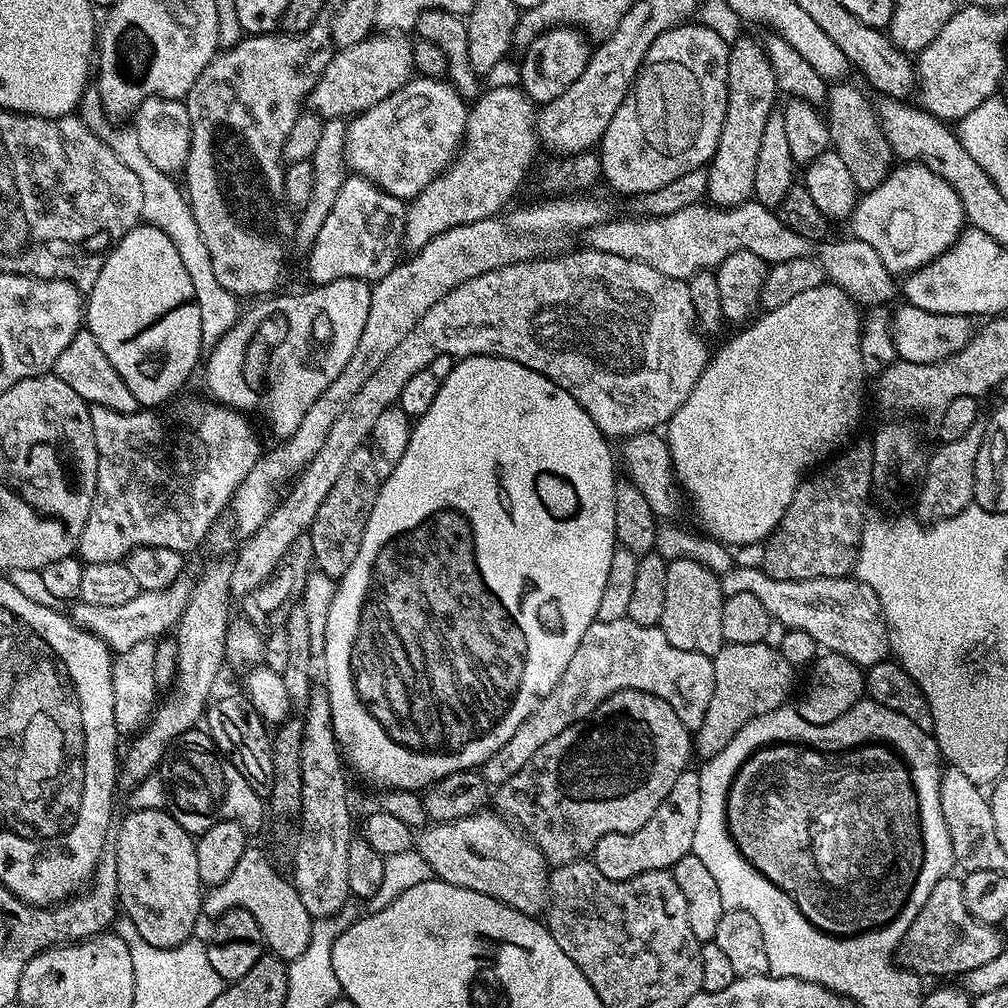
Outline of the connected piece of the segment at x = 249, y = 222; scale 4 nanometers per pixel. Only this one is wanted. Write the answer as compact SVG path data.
M328 22L312 24L304 32L265 34L263 36L245 35L237 40L235 44L225 47L223 51L213 56L206 66L206 70L202 70L202 74L198 74L194 86L190 86L188 91L186 105L190 118L189 156L186 158L182 169L182 177L184 176L182 184L186 189L187 201L192 207L194 222L197 223L202 241L204 241L209 251L209 260L213 263L217 282L219 286L224 287L226 291L237 298L243 298L243 296L264 298L275 293L272 291L280 284L280 275L284 272L284 236L290 235L291 232L293 235L294 232L294 220L293 217L292 220L288 217L290 212L286 207L283 194L283 176L286 167L283 148L290 138L290 130L293 129L296 120L299 119L308 96L314 90L314 86L322 74L322 70L326 70L333 51L332 26Z

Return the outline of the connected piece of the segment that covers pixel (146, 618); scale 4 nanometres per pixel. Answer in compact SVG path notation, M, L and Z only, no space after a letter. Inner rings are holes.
M176 581L165 592L140 592L130 602L124 602L119 606L93 606L80 600L72 606L74 608L70 610L70 615L76 625L107 642L115 653L122 654L139 642L159 639L175 629L189 601L191 585L185 582Z

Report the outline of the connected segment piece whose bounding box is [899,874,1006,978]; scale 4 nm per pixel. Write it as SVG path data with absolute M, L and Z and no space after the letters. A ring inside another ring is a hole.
M956 874L941 878L938 886L930 890L926 906L918 910L918 918L908 928L899 951L904 952L907 967L921 977L956 976L963 977L965 972L974 970L974 966L983 966L985 962L994 962L1006 947L1006 941L1000 937L999 927L984 924L976 920L970 910L966 910L964 881Z

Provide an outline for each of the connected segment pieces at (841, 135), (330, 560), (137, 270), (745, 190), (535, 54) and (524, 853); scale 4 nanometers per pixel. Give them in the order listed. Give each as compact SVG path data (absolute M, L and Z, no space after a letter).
M836 82L828 89L826 101L828 133L831 147L838 154L838 158L846 162L850 170L850 178L854 178L857 189L865 193L882 186L882 182L894 167L894 157L892 148L884 137L873 101L868 101L868 96L862 89L848 83Z
M368 446L350 454L346 466L342 466L342 474L338 474L338 480L326 494L326 500L318 506L318 514L310 529L315 571L328 575L335 582L346 574L346 570L350 570L354 558L358 558L360 539L380 492L382 482L378 478L378 470L374 470L375 461L375 455Z
M141 223L128 231L105 255L92 291L86 296L86 328L121 375L122 381L126 382L130 393L145 409L152 410L160 406L156 404L166 403L191 378L196 363L198 368L202 360L201 315L194 285L182 266L181 255L166 233L152 224Z
M747 34L730 44L728 53L728 101L726 118L720 141L707 167L707 199L718 208L735 208L753 199L754 166L758 166L758 149L762 147L762 133L766 118L777 107L778 89L774 70L759 39L751 40Z
M557 26L535 36L523 52L524 60L519 61L519 87L534 105L543 106L558 98L562 90L570 90L570 86L574 86L574 82L582 78L582 70L589 68L590 40L578 28Z
M481 810L456 821L429 823L419 829L415 851L426 858L435 879L486 894L522 914L539 917L548 902L550 865L531 838L519 827L511 828L503 815L493 812Z

